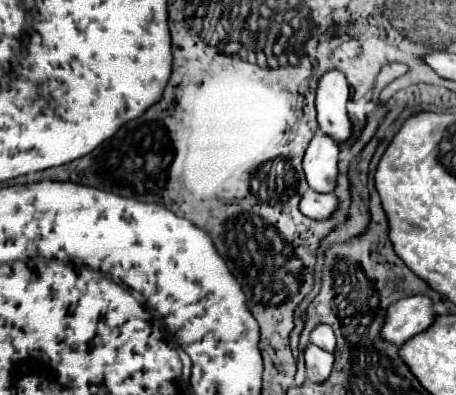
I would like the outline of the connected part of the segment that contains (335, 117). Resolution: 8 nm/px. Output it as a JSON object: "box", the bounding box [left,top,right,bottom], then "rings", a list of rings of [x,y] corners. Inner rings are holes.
{"box":[316,70,352,144],"rings":[[[332,70],[322,76],[316,90],[316,110],[320,132],[330,136],[336,144],[346,142],[352,136],[352,122],[346,112],[350,98],[350,86],[342,72]]]}

